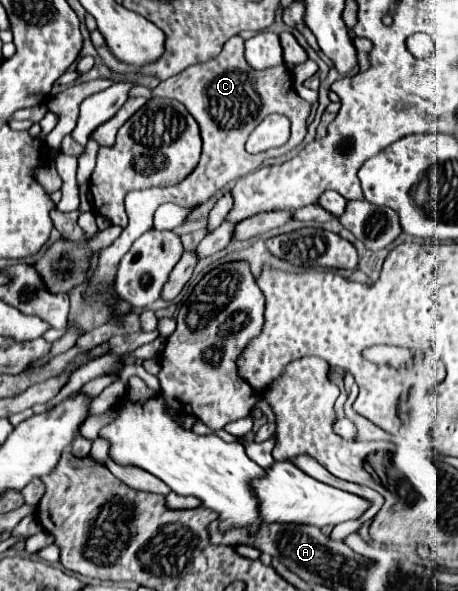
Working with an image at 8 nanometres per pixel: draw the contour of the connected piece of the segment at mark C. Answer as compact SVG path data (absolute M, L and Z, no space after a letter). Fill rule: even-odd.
M231 36L221 54L209 62L195 64L185 68L181 74L171 76L159 86L151 90L151 98L171 98L179 100L181 104L187 106L191 116L197 120L201 128L201 138L203 138L203 154L201 162L197 168L179 184L171 188L147 188L139 192L131 192L125 198L125 208L129 216L127 228L121 232L121 236L101 252L99 258L99 268L97 276L93 278L93 284L97 282L107 282L115 278L115 266L119 264L119 258L131 248L131 244L147 230L153 226L153 214L161 204L173 202L181 208L197 208L205 204L209 198L213 198L225 184L257 170L263 160L283 156L291 152L297 144L303 142L305 132L307 132L307 116L311 110L311 104L305 102L293 88L293 78L291 72L285 66L273 66L267 70L249 70L247 62L243 62L243 38L241 36ZM271 112L283 114L291 120L291 138L285 146L271 148L261 154L249 154L245 150L245 140L251 134L251 130Z

